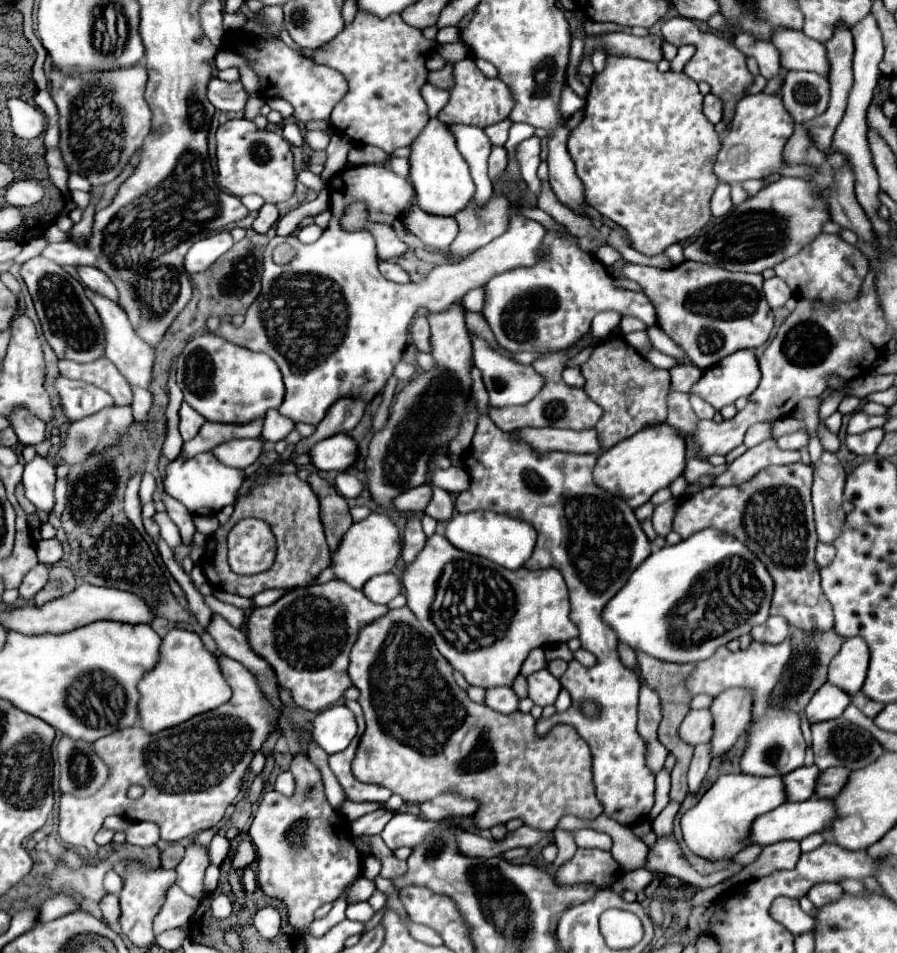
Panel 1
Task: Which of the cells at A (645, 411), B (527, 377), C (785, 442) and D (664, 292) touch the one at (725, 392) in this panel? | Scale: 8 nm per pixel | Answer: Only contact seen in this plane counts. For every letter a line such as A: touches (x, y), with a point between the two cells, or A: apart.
A: apart
B: apart
C: apart
D: touches (728, 355)

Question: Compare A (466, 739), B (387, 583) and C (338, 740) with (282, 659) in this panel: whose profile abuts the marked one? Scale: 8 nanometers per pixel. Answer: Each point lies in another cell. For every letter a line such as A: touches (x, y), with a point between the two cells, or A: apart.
A: touches (356, 641)
B: touches (372, 600)
C: touches (326, 708)

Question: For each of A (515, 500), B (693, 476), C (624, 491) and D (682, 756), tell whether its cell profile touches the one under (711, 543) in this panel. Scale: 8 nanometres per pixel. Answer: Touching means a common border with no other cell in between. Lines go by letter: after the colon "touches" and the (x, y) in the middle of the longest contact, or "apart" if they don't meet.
A: touches (616, 593)
B: apart
C: apart
D: touches (663, 660)

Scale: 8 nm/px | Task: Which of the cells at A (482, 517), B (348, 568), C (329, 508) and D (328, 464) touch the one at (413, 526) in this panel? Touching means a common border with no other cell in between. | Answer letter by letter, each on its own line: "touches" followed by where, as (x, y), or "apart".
A: apart
B: touches (401, 546)
C: apart
D: apart

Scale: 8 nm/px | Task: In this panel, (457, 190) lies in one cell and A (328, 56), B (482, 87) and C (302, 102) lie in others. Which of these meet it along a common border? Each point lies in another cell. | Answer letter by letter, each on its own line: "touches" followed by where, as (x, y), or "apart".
A: touches (420, 133)
B: touches (442, 121)
C: apart

